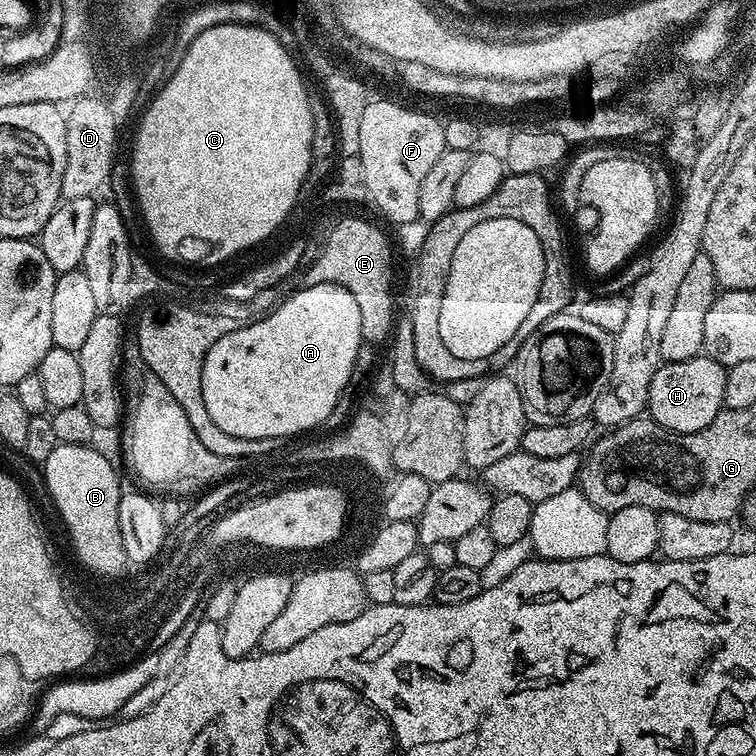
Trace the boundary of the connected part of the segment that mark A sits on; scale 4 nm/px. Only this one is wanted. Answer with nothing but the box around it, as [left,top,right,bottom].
[202,282,362,440]

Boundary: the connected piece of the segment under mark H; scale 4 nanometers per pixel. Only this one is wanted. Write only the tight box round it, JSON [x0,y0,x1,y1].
[647,354,727,434]

